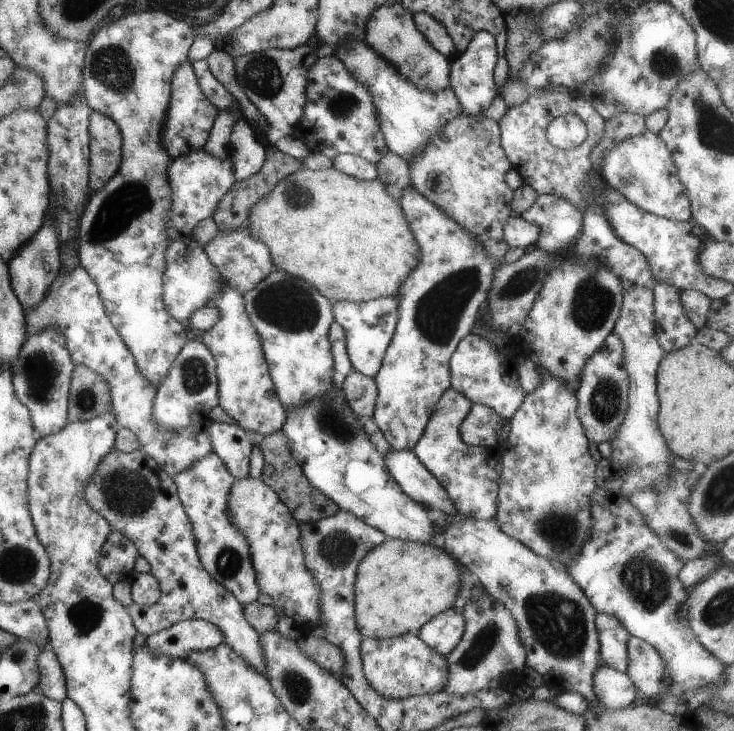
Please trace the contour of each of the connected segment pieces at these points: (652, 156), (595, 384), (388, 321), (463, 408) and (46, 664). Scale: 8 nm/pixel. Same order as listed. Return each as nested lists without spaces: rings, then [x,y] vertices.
[[[645,133],[627,138],[605,151],[600,176],[632,204],[647,213],[673,221],[690,221],[691,202],[680,180],[671,152],[659,134]]]
[[[613,332],[592,355],[584,367],[581,381],[575,390],[577,415],[589,441],[597,445],[612,442],[614,431],[620,426],[628,408],[629,376],[625,367],[622,339]]]
[[[396,296],[378,297],[366,302],[333,303],[334,320],[346,331],[348,358],[354,371],[375,378],[398,322],[398,303],[399,298]]]
[[[450,387],[435,404],[424,434],[413,448],[422,464],[440,481],[457,508],[458,515],[473,519],[494,519],[497,513],[501,456],[492,449],[467,445],[461,437],[460,425],[473,402]]]
[[[42,650],[37,658],[40,680],[36,690],[48,698],[63,701],[67,697],[67,686],[62,665],[54,652]]]

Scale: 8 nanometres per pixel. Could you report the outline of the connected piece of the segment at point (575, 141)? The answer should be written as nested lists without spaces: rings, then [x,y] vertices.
[[[576,113],[556,117],[546,129],[547,141],[559,149],[578,146],[587,135],[587,124]]]

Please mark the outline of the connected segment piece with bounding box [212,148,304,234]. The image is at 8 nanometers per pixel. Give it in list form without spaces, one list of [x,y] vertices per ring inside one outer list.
[[[270,148],[262,168],[256,172],[254,176],[235,181],[235,183],[226,191],[226,194],[220,199],[220,202],[215,206],[212,218],[214,219],[214,222],[216,222],[219,230],[226,234],[236,230],[240,225],[246,222],[250,207],[258,199],[265,197],[276,186],[276,183],[279,180],[282,180],[284,177],[291,175],[294,171],[302,170],[303,168],[302,160],[295,159],[279,150]]]

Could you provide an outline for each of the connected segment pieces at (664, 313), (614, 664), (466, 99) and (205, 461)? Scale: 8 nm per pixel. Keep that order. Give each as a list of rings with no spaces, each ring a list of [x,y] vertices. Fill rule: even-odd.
[[[660,281],[653,288],[656,334],[666,353],[689,345],[697,336],[698,328],[682,306],[681,292]]]
[[[597,613],[595,625],[599,634],[602,664],[626,673],[629,663],[627,644],[632,638],[630,632],[613,614]]]
[[[488,31],[477,32],[467,49],[449,61],[450,87],[459,103],[463,106],[464,115],[482,115],[483,110],[490,106],[492,99],[498,94],[494,84],[494,66],[497,63],[497,42]]]
[[[214,451],[174,475],[173,479],[184,510],[193,524],[198,556],[204,568],[216,582],[225,586],[242,606],[256,601],[260,596],[260,589],[256,582],[257,574],[251,561],[249,546],[244,533],[230,522],[228,510],[230,489],[237,479]]]

